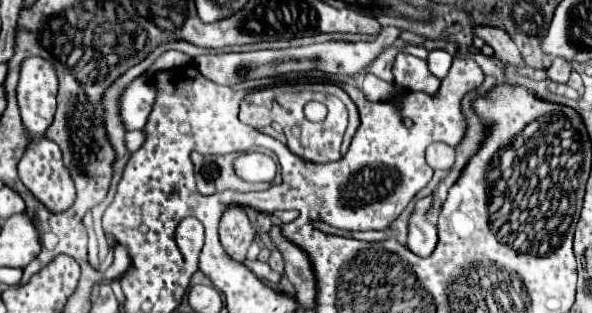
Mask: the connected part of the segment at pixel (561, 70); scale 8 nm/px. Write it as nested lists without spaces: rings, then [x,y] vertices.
[[[555,58],[551,62],[551,66],[547,68],[547,78],[553,82],[559,82],[559,84],[567,84],[569,74],[571,74],[571,62],[567,62],[563,58]]]

